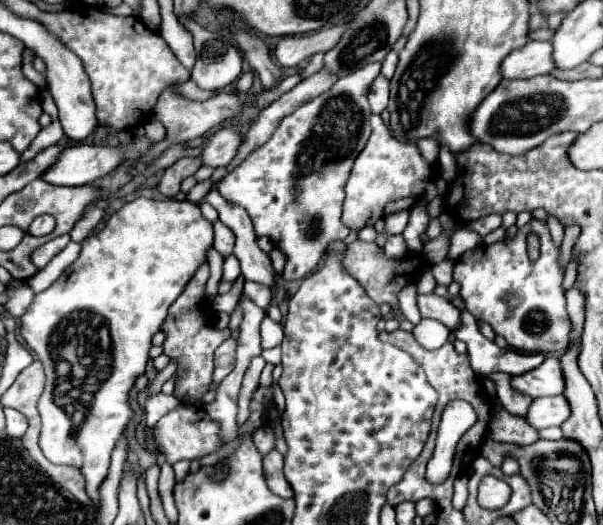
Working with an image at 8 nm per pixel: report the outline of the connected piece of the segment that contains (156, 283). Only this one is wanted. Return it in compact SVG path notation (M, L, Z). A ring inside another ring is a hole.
M137 198L129 204L123 204L121 210L117 210L107 226L103 230L99 230L97 234L91 234L89 238L83 240L83 248L81 248L81 254L79 258L63 270L63 274L59 276L59 280L55 280L47 290L43 290L41 294L35 296L31 308L23 314L21 318L21 336L25 338L25 342L29 344L29 348L35 352L35 356L43 362L45 366L45 376L47 376L47 384L45 384L45 392L41 394L39 402L37 402L37 408L39 408L39 414L41 414L41 422L43 422L43 428L41 428L41 438L39 438L39 446L43 450L43 454L47 456L49 462L53 464L71 464L75 468L79 468L87 480L87 494L93 498L93 502L97 504L97 488L99 484L103 482L103 478L107 476L107 468L109 468L109 456L111 456L111 450L115 448L115 442L123 436L133 412L131 412L131 406L129 406L129 392L133 388L133 380L145 370L147 366L147 360L149 360L149 348L151 348L151 338L153 334L159 332L163 320L167 318L167 310L169 306L179 298L179 294L185 290L185 286L189 284L191 276L195 274L195 270L199 268L199 264L203 264L207 258L207 248L211 248L213 244L213 224L209 220L203 218L201 210L197 204L193 202L157 202L157 200L147 200L147 198ZM73 414L83 414L83 422L81 424L73 424L71 416Z

